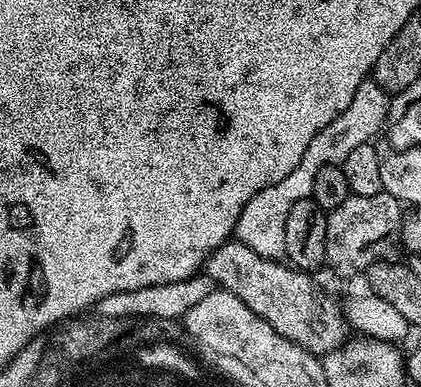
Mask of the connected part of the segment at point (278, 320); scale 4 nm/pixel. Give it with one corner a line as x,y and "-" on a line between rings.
228,240
212,251
205,263
204,273
212,278
221,290
234,293
246,305
249,305
251,311
262,317
276,332
288,340
294,341
295,344
314,356
327,355
334,349
343,346
349,338
350,328
347,316
341,308
339,310
337,305
324,295
322,290
318,289
311,280
313,278
307,272
297,271
296,268
279,260
264,258
249,246
242,245
240,240

